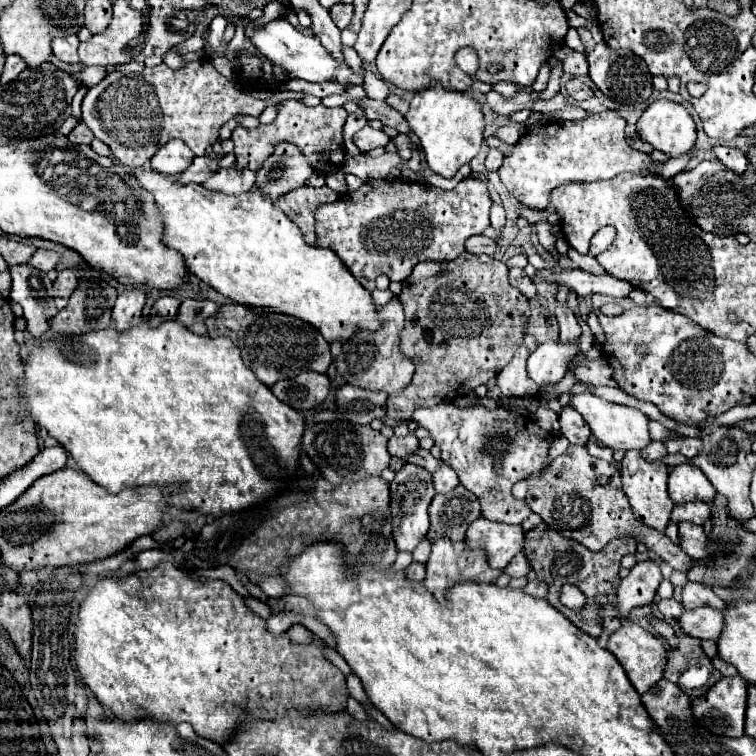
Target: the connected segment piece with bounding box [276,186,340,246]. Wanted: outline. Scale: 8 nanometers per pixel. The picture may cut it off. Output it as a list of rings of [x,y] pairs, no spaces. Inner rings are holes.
[[[302,186],[294,192],[288,192],[282,196],[282,200],[276,202],[276,206],[300,228],[306,244],[316,246],[316,234],[314,234],[314,212],[320,204],[336,202],[340,198],[338,192],[334,192],[328,186],[322,188],[308,188]]]

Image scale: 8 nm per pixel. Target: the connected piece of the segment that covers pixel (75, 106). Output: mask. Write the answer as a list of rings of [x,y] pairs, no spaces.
[[[81,85],[72,100],[72,115],[78,120],[81,120],[81,103],[87,91],[88,88],[84,85]]]

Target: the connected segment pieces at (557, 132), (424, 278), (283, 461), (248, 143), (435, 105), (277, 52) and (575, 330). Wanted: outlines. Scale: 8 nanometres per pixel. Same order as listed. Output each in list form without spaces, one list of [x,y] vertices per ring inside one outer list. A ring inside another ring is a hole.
[[[614,112],[588,114],[576,122],[552,122],[536,132],[528,132],[516,144],[514,152],[504,158],[498,170],[504,186],[526,206],[546,210],[550,192],[568,182],[596,182],[610,180],[622,172],[640,172],[644,168],[658,166],[648,154],[630,148],[624,140],[626,120]]]
[[[460,254],[458,258],[454,260],[444,260],[444,262],[420,262],[412,274],[404,280],[404,288],[400,292],[400,302],[404,306],[404,312],[406,312],[406,324],[404,324],[404,330],[400,334],[400,350],[406,358],[410,358],[416,366],[416,372],[414,372],[414,378],[412,382],[398,394],[398,396],[390,396],[388,398],[388,416],[390,418],[396,418],[396,420],[410,420],[412,418],[412,412],[420,406],[436,406],[436,404],[442,404],[442,402],[454,402],[456,398],[464,398],[468,396],[470,392],[474,392],[480,384],[486,384],[492,376],[496,376],[504,366],[506,362],[512,360],[512,356],[516,354],[516,350],[520,348],[520,344],[524,342],[524,328],[528,324],[528,318],[530,318],[530,302],[528,298],[518,292],[514,286],[510,286],[508,282],[508,266],[500,260],[494,260],[492,256],[484,256],[484,254]]]
[[[148,318],[140,322],[140,326],[134,326],[126,332],[116,332],[114,328],[102,330],[102,332],[88,332],[82,336],[60,336],[52,340],[40,342],[34,352],[28,356],[28,364],[24,364],[24,396],[22,400],[28,406],[28,416],[38,428],[46,428],[52,438],[56,438],[66,452],[76,460],[76,464],[90,476],[94,478],[96,484],[104,486],[108,492],[116,494],[124,488],[138,488],[138,486],[172,486],[178,484],[182,490],[168,492],[166,502],[168,506],[176,506],[188,512],[198,512],[198,514],[212,514],[212,516],[222,516],[228,512],[238,512],[244,508],[250,508],[258,504],[260,500],[268,500],[270,496],[278,494],[280,482],[286,478],[292,478],[298,470],[298,460],[300,460],[300,440],[306,430],[304,418],[290,408],[288,404],[280,402],[272,390],[262,384],[254,372],[242,362],[240,348],[230,340],[230,338],[208,338],[208,336],[198,336],[192,334],[186,326],[178,324],[178,320],[166,320],[158,328],[150,328]]]
[[[286,100],[278,108],[278,116],[270,124],[260,124],[258,128],[242,128],[236,126],[232,132],[234,142],[234,156],[236,156],[236,170],[252,170],[258,172],[262,168],[264,160],[274,152],[276,144],[290,142],[298,146],[298,150],[308,158],[312,168],[324,176],[334,174],[344,164],[344,142],[342,142],[342,130],[346,122],[346,110],[344,108],[326,108],[318,104],[316,108],[310,108],[298,100]]]
[[[442,84],[420,90],[410,102],[406,120],[426,152],[430,170],[444,178],[452,178],[460,166],[468,164],[478,154],[484,140],[484,114],[480,102],[466,92],[444,88]]]
[[[226,12],[224,16],[228,16],[228,22],[230,24],[238,24],[240,20],[244,22],[244,28],[246,28],[246,38],[252,42],[252,46],[258,48],[258,52],[262,52],[262,56],[266,56],[274,66],[280,66],[284,68],[290,78],[300,78],[300,80],[306,80],[306,82],[326,82],[326,80],[338,80],[344,88],[350,88],[350,86],[360,86],[364,82],[364,76],[358,76],[352,72],[352,68],[348,64],[338,64],[328,52],[326,48],[322,46],[322,42],[316,38],[316,36],[306,36],[302,34],[300,30],[296,30],[286,18],[278,18],[278,20],[272,20],[264,26],[254,26],[248,18],[240,16],[240,14],[232,14],[232,12]]]
[[[558,304],[556,318],[560,324],[560,342],[574,342],[580,338],[580,326],[574,312],[566,304]]]

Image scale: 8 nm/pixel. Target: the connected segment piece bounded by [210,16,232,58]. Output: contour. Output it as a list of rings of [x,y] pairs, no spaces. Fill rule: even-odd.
[[[216,16],[210,24],[210,46],[214,52],[224,52],[226,58],[232,58],[232,54],[228,52],[226,44],[222,44],[222,34],[224,34],[224,28],[226,28],[226,20],[222,16]]]

